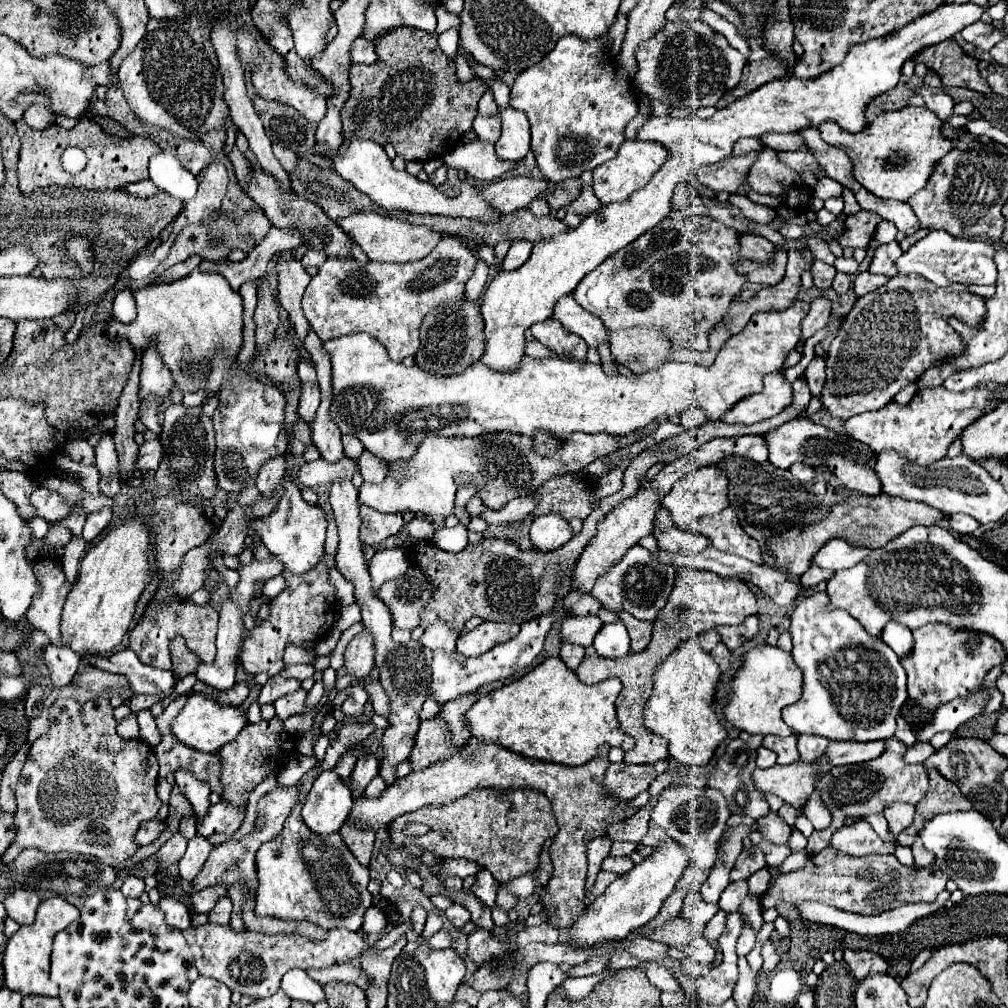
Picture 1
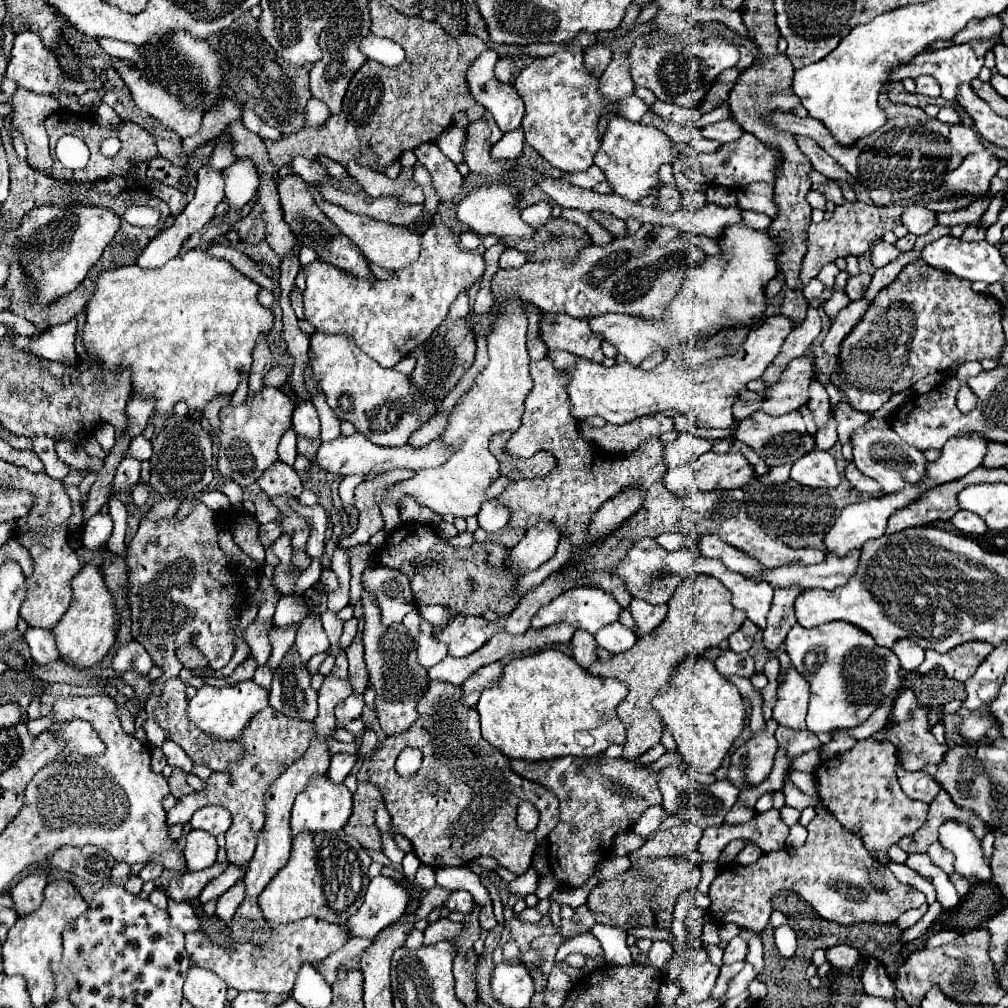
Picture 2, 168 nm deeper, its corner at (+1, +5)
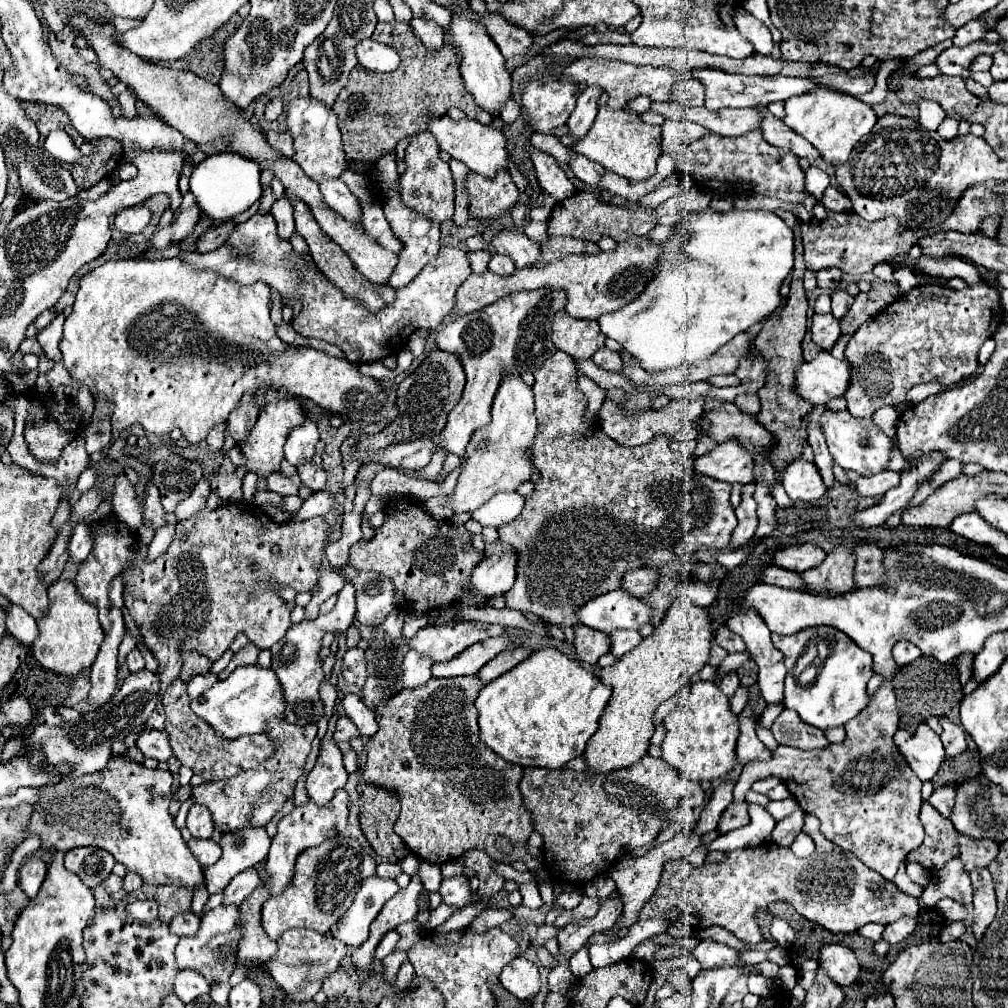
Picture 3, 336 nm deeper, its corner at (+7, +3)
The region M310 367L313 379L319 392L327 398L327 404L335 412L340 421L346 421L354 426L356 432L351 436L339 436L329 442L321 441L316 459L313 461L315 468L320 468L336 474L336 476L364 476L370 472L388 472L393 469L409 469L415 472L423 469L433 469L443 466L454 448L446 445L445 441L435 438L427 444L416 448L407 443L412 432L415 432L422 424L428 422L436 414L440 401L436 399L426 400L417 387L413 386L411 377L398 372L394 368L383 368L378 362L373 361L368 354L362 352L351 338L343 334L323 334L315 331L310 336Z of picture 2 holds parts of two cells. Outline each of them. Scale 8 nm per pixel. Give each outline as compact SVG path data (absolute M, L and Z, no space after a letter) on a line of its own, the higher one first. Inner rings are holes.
M315 331L310 336L310 367L313 379L319 392L327 398L327 404L335 412L340 421L346 421L354 426L356 432L360 432L371 440L373 444L382 447L397 447L408 444L407 440L422 424L428 422L436 414L440 401L436 399L426 400L417 387L413 386L411 377L398 372L394 368L383 368L378 362L373 361L368 354L362 352L351 338L343 334L323 334Z
M355 432L351 436L339 436L339 438L329 442L321 441L313 466L336 474L339 477L352 475L365 477L370 472L376 472L379 475L393 469L409 469L418 472L423 469L443 466L453 452L454 448L446 445L445 441L442 441L440 438L435 438L427 446L419 448L411 446L409 443L397 447L382 447L378 444L373 444L371 440L368 440L360 432Z

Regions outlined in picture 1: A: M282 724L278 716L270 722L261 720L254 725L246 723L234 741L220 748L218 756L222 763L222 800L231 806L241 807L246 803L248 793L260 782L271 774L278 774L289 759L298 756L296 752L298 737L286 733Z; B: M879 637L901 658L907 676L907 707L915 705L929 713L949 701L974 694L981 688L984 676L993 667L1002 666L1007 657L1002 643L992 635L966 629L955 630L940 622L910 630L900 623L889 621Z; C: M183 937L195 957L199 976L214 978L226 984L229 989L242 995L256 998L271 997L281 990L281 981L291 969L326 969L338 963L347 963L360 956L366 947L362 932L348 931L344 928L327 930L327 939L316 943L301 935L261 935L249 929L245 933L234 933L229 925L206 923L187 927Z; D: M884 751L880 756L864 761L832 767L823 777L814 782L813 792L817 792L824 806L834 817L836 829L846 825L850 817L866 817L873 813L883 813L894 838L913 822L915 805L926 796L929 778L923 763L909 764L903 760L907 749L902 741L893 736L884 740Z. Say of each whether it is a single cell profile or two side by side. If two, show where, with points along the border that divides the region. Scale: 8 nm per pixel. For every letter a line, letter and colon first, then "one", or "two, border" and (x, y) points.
A: one
B: two, border (912, 630), (913, 642), (909, 653), (900, 657)
C: one
D: two, border (914, 806), (905, 802), (893, 802), (883, 812)

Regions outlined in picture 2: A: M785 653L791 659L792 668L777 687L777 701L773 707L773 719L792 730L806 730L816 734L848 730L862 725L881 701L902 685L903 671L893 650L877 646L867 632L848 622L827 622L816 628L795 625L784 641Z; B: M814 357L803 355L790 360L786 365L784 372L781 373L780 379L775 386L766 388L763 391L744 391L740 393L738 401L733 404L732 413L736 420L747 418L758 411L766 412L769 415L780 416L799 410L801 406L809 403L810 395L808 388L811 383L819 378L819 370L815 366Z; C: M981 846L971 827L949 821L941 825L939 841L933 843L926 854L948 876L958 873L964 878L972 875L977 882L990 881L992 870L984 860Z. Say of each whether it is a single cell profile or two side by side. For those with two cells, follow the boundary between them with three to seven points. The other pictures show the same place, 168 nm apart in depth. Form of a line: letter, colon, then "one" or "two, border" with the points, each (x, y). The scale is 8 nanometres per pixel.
A: two, border (792, 667), (808, 684), (809, 697), (805, 715), (805, 725), (807, 728)
B: one
C: two, border (938, 842), (954, 855), (956, 872)

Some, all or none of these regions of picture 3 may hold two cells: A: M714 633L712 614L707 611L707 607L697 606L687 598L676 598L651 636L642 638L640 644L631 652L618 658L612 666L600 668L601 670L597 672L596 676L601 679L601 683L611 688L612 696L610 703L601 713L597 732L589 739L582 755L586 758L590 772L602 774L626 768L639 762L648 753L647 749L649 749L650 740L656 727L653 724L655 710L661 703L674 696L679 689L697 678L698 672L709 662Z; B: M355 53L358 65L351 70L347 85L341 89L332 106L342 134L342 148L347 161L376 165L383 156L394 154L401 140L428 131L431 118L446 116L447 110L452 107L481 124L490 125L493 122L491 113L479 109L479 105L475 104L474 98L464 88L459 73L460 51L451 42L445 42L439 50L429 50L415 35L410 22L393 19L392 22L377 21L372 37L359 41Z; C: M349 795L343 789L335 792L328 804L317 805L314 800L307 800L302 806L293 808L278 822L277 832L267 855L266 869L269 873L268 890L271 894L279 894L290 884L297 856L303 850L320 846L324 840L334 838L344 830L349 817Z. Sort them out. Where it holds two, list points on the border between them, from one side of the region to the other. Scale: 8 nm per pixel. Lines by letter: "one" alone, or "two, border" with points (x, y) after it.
A: one
B: two, border (371, 37), (392, 47), (399, 56), (399, 65), (393, 71), (378, 72), (358, 64)
C: one

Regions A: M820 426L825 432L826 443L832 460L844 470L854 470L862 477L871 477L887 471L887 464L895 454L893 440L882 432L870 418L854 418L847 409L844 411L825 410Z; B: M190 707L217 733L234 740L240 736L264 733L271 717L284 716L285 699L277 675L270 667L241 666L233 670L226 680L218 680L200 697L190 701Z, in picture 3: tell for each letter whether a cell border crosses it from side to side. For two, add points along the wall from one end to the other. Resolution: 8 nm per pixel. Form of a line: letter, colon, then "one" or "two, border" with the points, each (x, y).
A: one
B: one

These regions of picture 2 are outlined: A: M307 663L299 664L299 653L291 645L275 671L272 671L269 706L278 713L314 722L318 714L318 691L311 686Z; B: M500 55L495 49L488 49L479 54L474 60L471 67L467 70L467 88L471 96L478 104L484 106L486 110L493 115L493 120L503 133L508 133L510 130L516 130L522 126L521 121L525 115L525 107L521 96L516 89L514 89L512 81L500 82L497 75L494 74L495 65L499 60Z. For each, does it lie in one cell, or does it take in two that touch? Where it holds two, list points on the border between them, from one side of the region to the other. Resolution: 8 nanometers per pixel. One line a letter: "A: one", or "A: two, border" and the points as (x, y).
A: one
B: one

